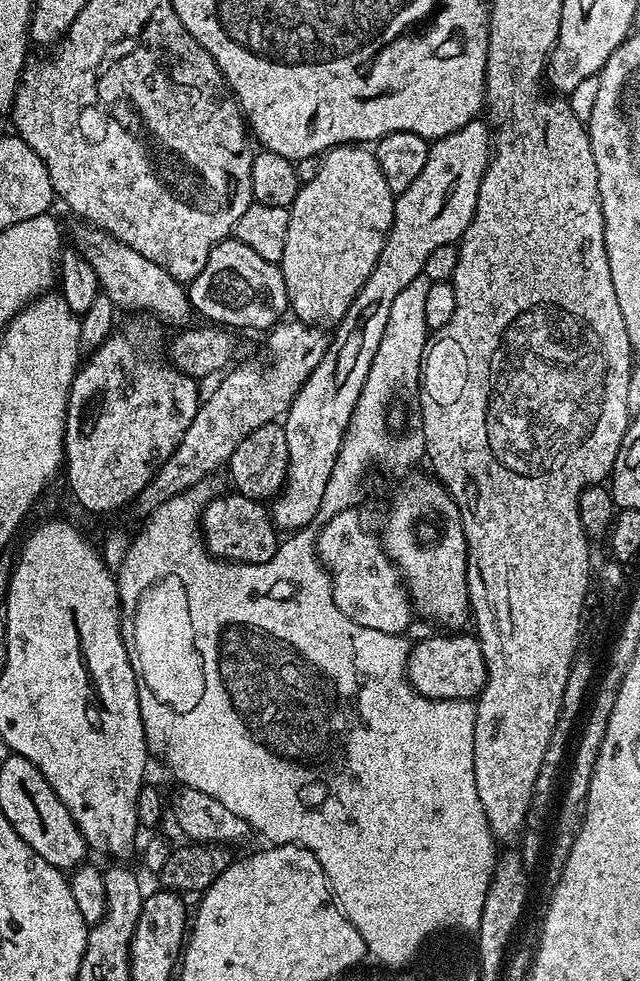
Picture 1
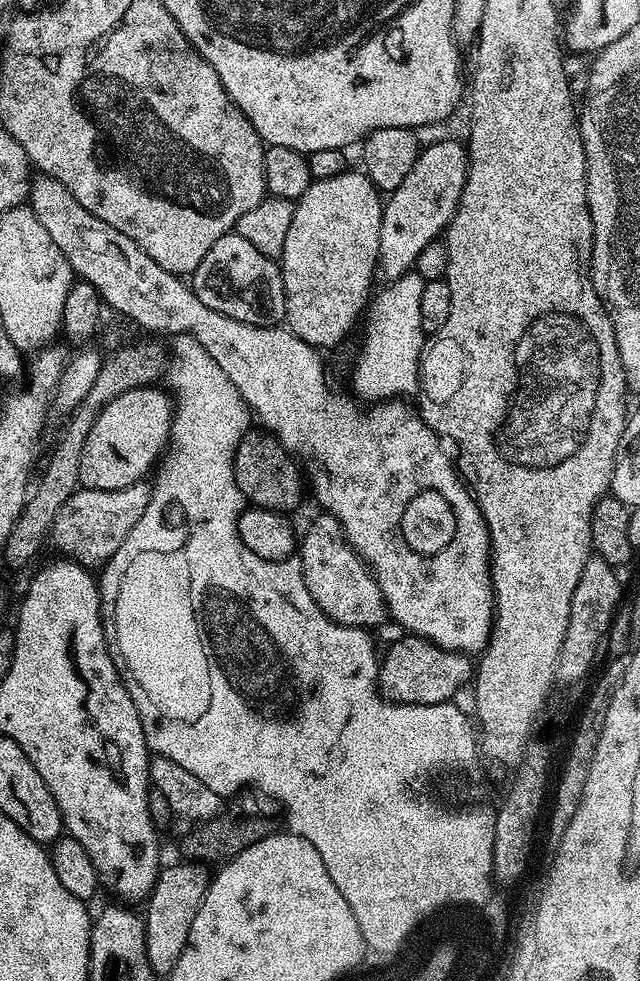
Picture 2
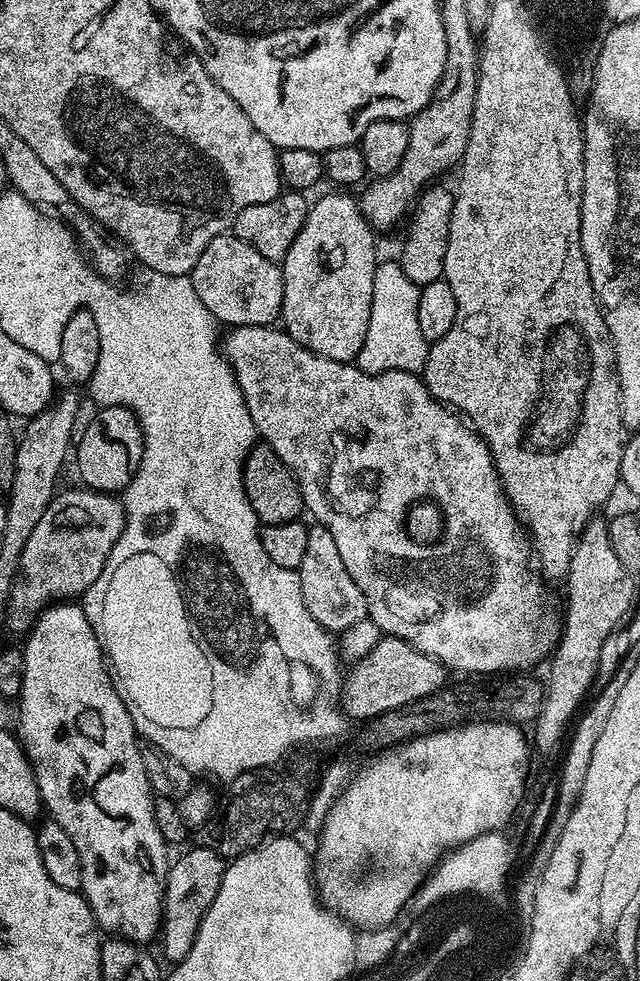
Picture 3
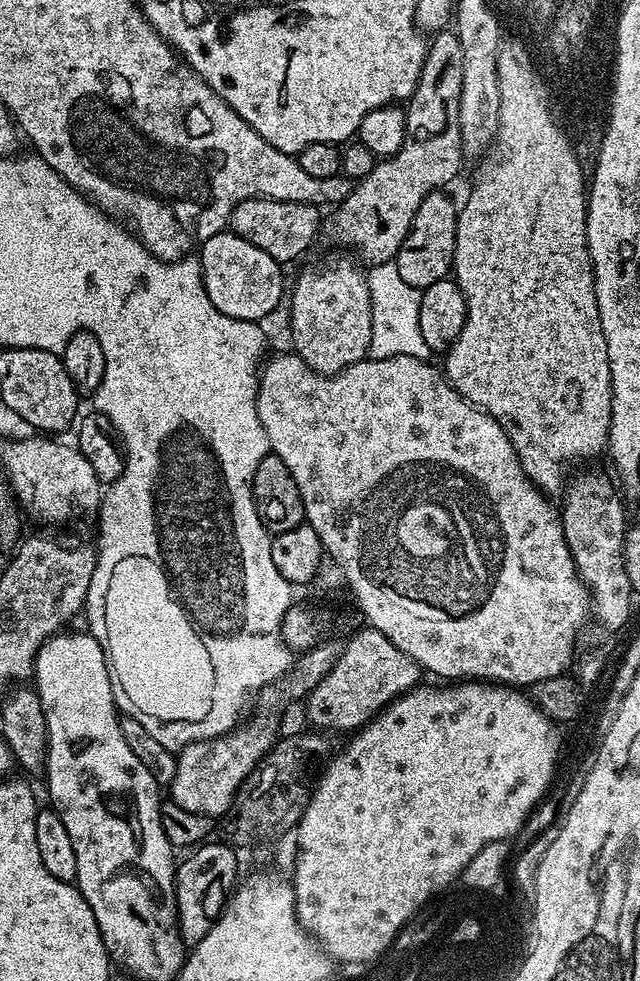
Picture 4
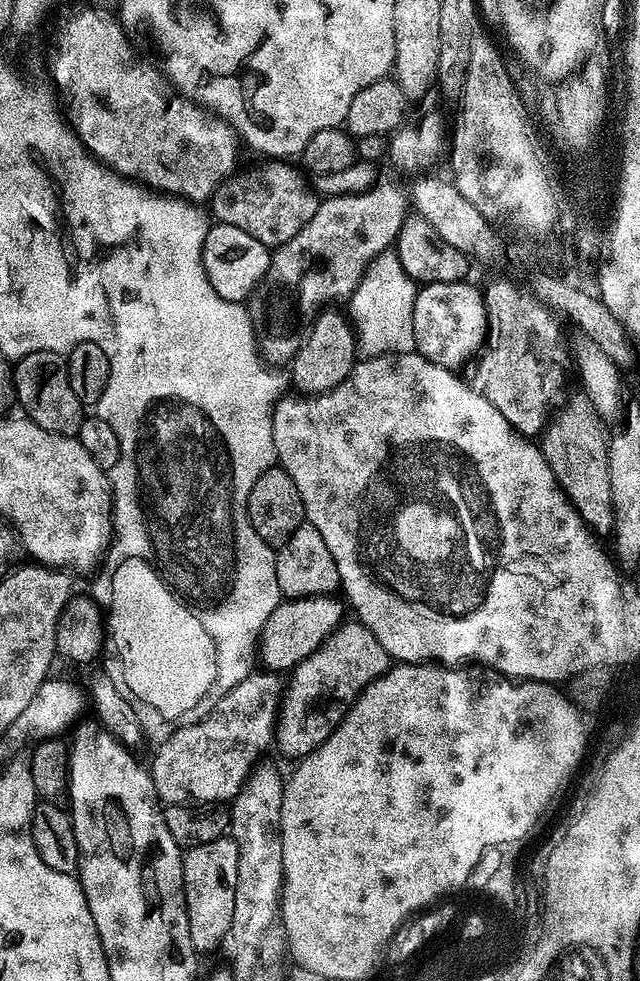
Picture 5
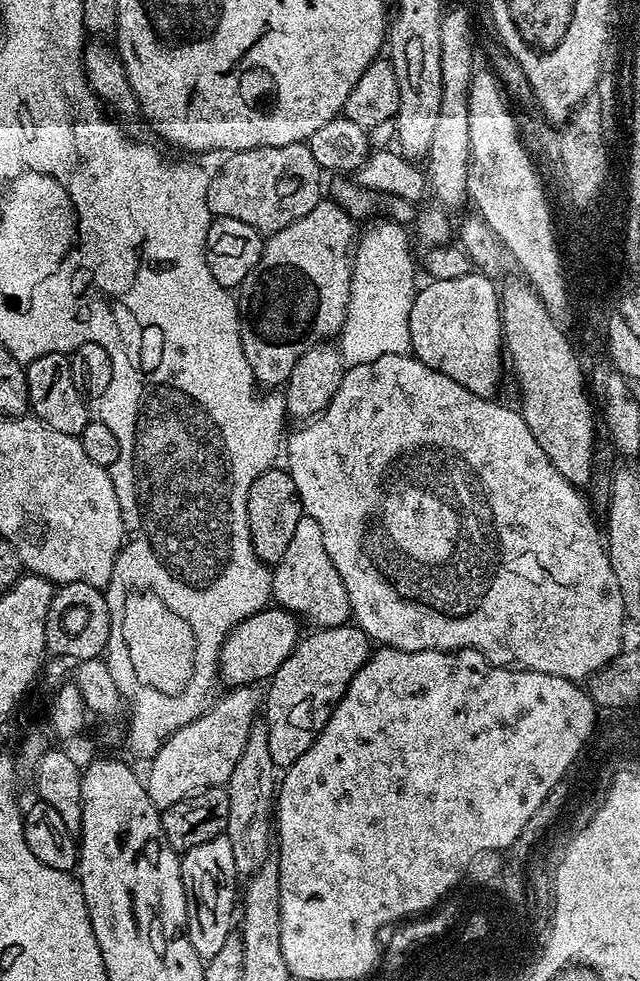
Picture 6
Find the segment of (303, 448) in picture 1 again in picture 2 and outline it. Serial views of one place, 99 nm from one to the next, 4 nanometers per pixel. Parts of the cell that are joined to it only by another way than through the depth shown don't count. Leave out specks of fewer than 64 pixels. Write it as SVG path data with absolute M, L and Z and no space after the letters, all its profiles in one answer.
M436 140L432 145L421 147L420 157L414 162L414 170L410 170L410 174L406 174L406 178L402 178L402 186L398 186L398 190L387 193L386 199L383 201L384 213L382 214L382 226L380 227L380 237L378 238L378 258L376 266L378 276L381 281L391 282L402 278L404 273L409 271L415 265L418 254L422 254L422 250L430 244L432 240L437 239L447 229L448 223L454 218L458 202L462 198L462 190L466 186L466 174L468 173L468 149L463 143L460 144L456 140Z

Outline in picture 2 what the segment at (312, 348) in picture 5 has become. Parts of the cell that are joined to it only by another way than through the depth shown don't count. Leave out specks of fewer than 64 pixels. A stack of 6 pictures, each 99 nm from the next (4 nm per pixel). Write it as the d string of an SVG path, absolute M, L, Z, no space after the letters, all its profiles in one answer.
M346 170L334 178L313 180L306 194L295 201L294 222L290 222L286 246L282 246L282 254L278 257L280 273L284 279L286 327L317 350L336 348L351 334L356 319L359 316L361 319L369 303L373 291L372 276L374 280L378 272L378 238L384 213L382 193L363 171L352 171Z

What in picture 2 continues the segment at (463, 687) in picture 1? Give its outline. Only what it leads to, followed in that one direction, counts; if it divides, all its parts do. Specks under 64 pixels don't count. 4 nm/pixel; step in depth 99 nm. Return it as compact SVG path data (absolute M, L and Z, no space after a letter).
M405 634L402 642L387 645L382 656L378 687L385 700L396 704L446 704L474 676L474 660L462 652L447 652L426 638Z

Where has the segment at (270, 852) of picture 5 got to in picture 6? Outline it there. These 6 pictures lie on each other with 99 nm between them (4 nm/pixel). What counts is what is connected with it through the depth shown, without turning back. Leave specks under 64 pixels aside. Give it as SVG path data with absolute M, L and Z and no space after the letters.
M258 718L252 723L250 738L246 738L242 758L238 758L238 766L234 766L234 774L230 774L226 787L230 798L230 818L226 835L234 850L236 871L241 877L247 878L258 870L258 866L262 866L262 862L270 854L266 840L268 828L270 832L274 820L278 791L278 769L270 758L267 719Z

